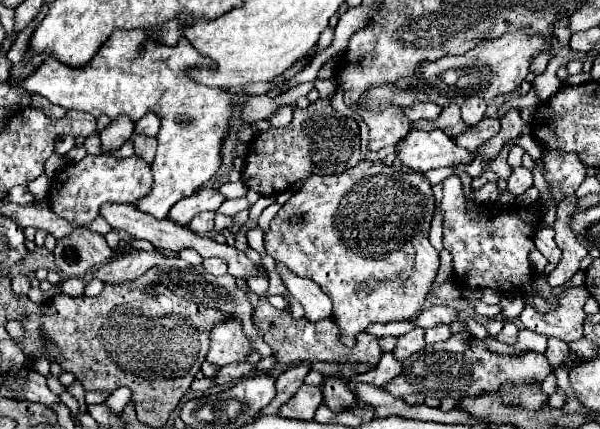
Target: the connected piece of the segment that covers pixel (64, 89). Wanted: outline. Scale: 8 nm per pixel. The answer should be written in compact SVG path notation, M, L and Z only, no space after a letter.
M139 29L115 31L89 65L71 69L49 57L23 81L23 87L29 93L47 97L55 105L85 111L93 117L107 115L117 119L127 115L129 119L141 119L147 113L155 113L161 119L157 155L151 165L155 183L151 193L143 197L137 207L155 219L165 219L179 199L199 191L221 167L221 147L229 133L227 111L233 111L237 103L233 93L205 87L191 79L189 71L193 67L211 67L211 63L207 57L199 55L187 39L181 39L175 47L149 41L141 55L139 47L143 41L145 33Z

